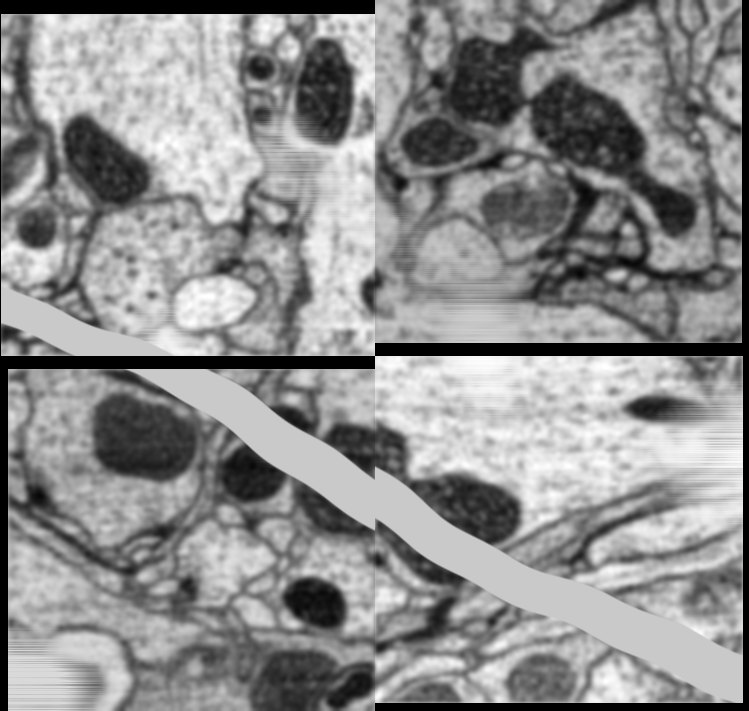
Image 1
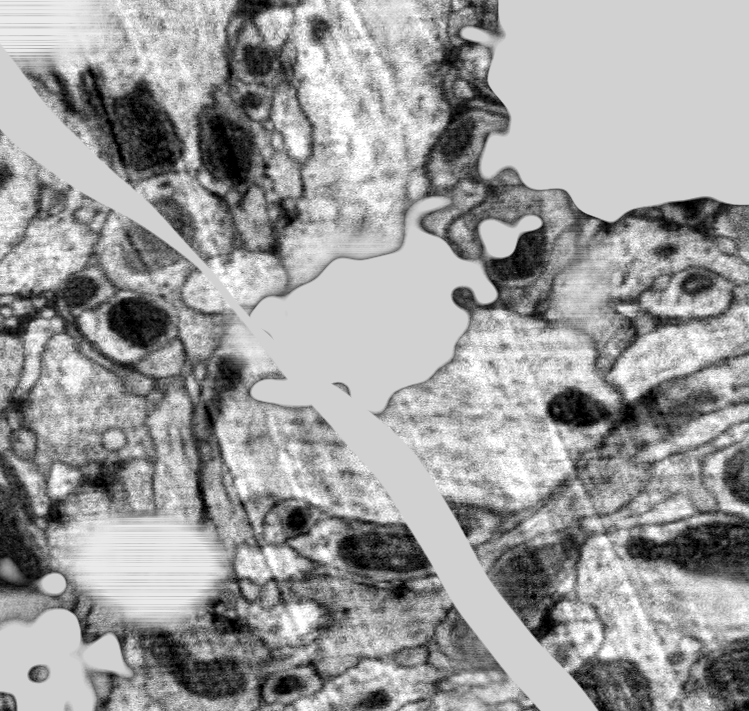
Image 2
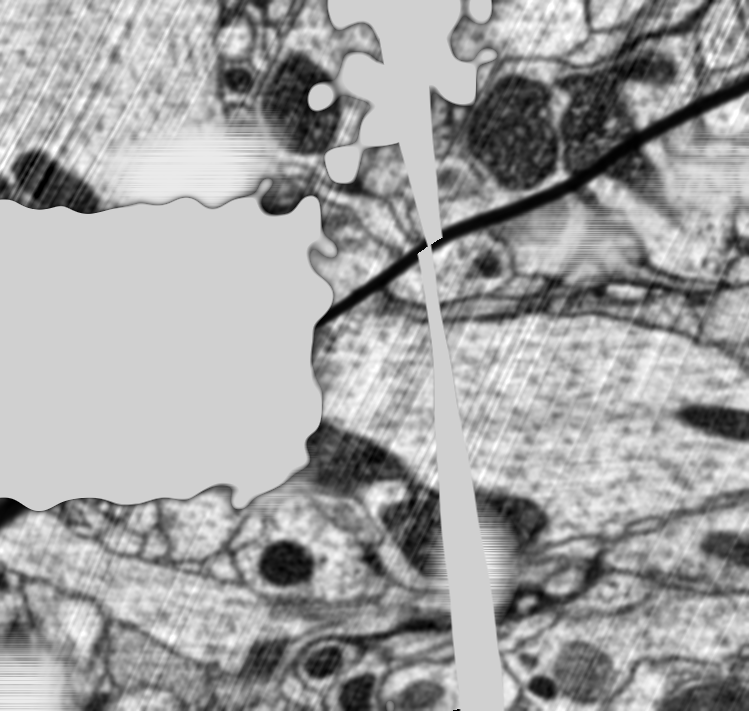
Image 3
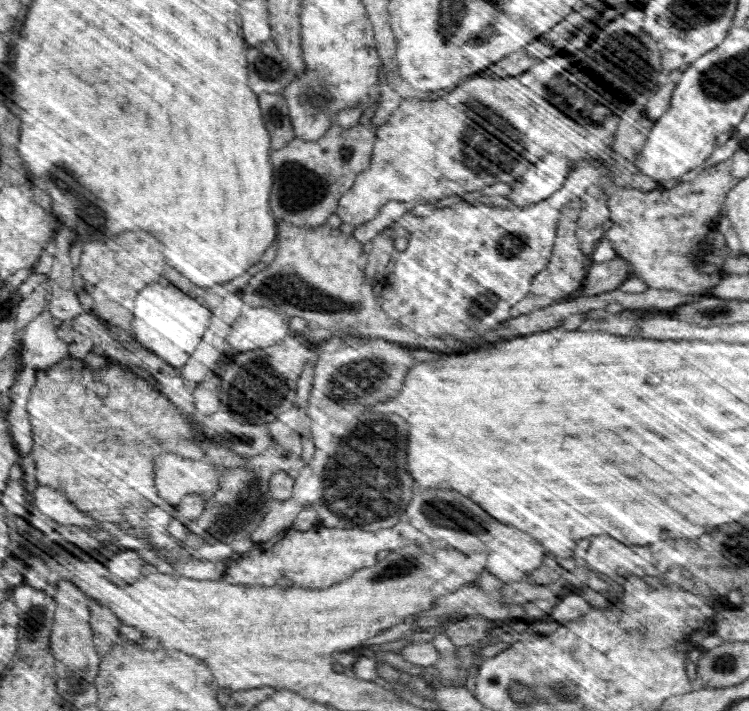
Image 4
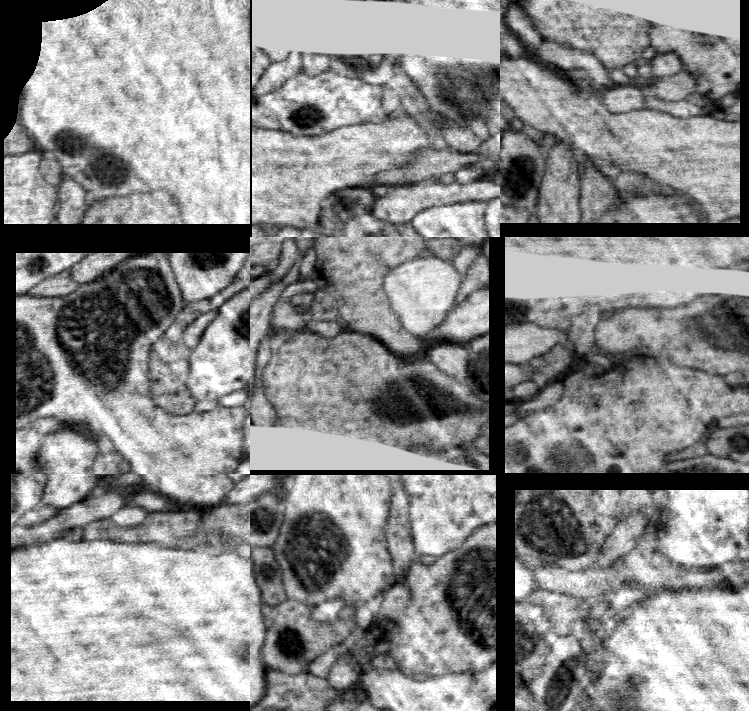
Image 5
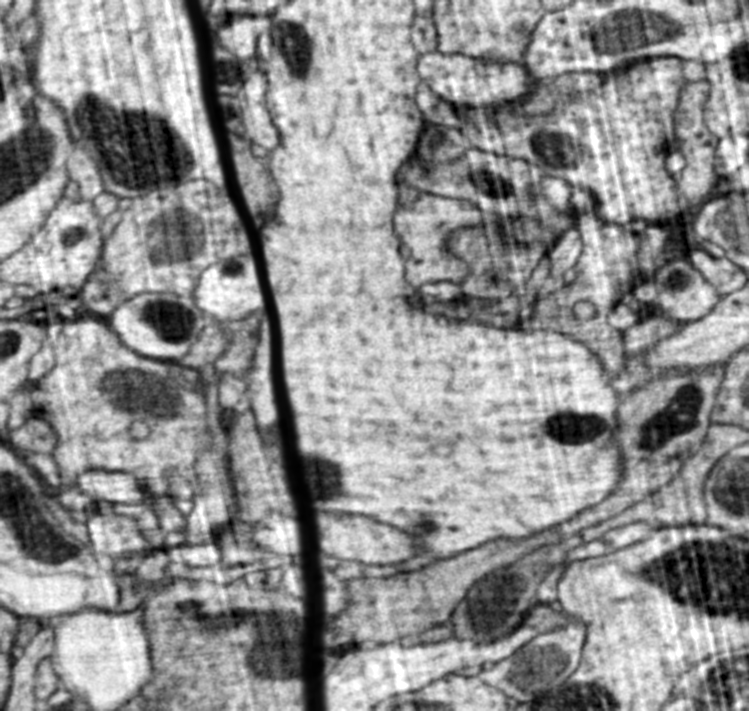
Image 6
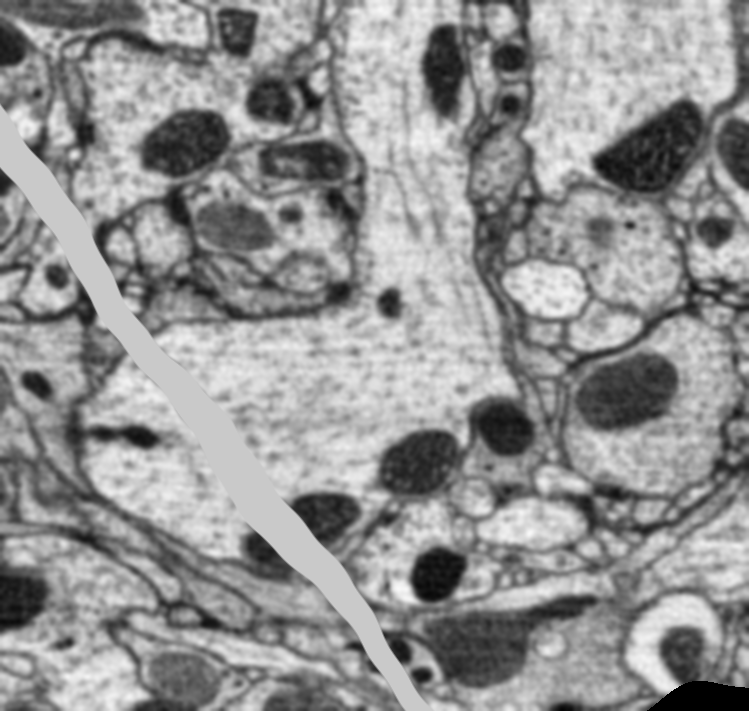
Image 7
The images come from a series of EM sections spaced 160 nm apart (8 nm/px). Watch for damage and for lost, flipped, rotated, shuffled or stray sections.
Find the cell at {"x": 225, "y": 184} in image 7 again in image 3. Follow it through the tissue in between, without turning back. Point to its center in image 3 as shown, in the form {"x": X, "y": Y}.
{"x": 546, "y": 224}

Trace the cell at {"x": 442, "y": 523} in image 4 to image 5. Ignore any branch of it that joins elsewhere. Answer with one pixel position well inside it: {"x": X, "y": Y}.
{"x": 520, "y": 344}

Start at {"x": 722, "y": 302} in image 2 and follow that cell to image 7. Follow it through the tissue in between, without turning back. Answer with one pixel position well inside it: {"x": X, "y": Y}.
{"x": 150, "y": 123}

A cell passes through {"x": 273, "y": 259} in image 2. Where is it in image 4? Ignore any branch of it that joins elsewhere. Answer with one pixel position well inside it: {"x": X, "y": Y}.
{"x": 166, "y": 322}

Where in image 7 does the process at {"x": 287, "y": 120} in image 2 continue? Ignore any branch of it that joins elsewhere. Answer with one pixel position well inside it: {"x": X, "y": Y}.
{"x": 487, "y": 82}

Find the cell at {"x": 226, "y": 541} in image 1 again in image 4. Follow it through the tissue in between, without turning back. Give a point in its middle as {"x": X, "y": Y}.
{"x": 176, "y": 477}

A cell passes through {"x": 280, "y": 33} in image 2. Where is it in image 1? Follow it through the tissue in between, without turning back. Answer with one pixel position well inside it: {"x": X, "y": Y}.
{"x": 271, "y": 22}

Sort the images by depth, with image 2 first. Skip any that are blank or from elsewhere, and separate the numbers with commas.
2, 6, 7, 1, 3, 5, 4

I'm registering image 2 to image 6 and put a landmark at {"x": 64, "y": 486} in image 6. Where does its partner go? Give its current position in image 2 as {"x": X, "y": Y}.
{"x": 42, "y": 498}

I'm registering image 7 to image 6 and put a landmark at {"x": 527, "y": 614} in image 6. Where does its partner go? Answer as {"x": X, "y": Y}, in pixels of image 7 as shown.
{"x": 198, "y": 621}

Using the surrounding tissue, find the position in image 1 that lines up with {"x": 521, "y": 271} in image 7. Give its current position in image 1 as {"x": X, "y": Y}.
{"x": 248, "y": 279}

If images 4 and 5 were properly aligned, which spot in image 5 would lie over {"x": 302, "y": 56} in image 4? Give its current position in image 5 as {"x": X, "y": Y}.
{"x": 301, "y": 508}

